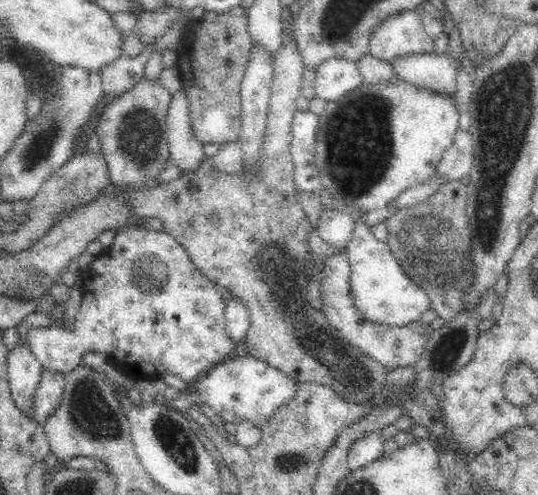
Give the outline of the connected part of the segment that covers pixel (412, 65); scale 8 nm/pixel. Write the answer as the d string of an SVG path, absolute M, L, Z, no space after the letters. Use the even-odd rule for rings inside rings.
M447 53L413 54L398 57L389 62L398 79L418 88L454 95L456 69Z

